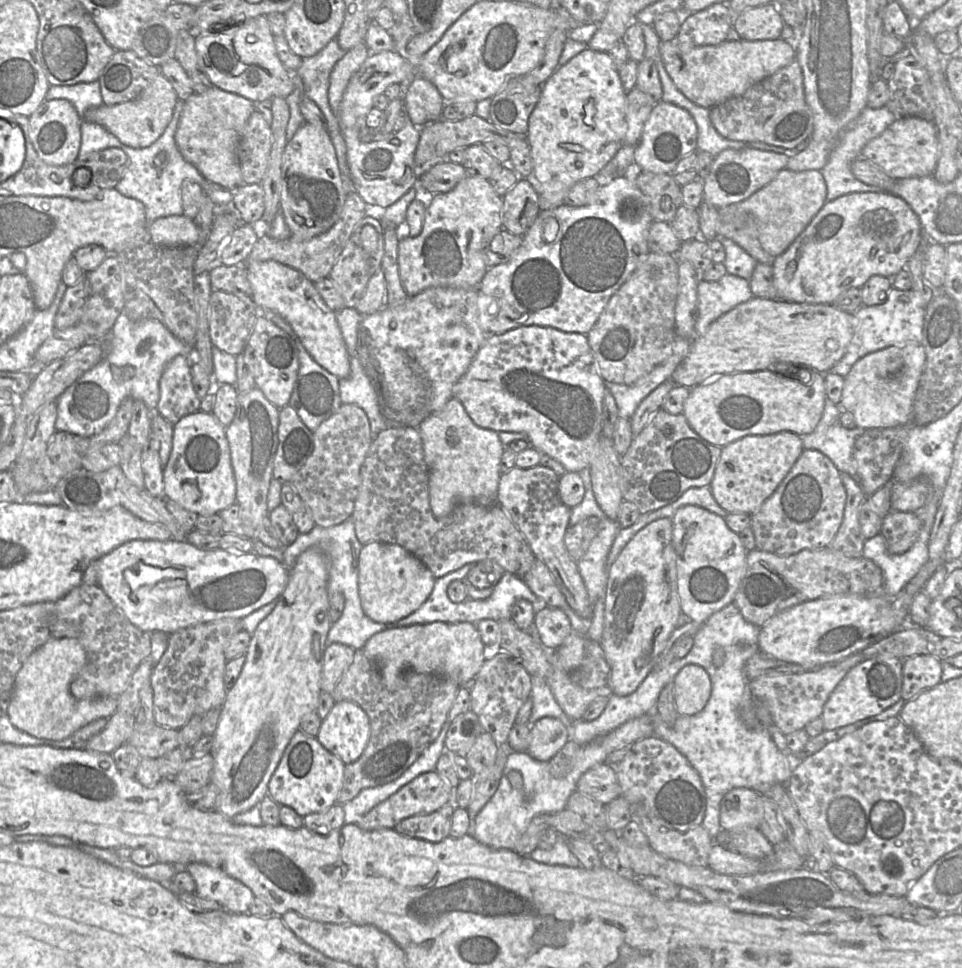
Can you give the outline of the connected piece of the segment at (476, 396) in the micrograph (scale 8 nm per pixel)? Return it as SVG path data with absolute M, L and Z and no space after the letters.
M537 325L523 326L502 334L488 335L475 355L466 373L453 387L453 397L464 406L472 421L479 427L498 432L519 432L528 436L530 447L547 454L563 465L566 472L580 472L589 467L594 447L602 436L602 403L607 391L607 383L598 373L592 349L586 334L564 332L553 327Z

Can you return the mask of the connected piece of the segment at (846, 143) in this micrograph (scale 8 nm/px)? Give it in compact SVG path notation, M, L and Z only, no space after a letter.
M886 106L880 108L865 107L861 113L843 130L840 139L832 152L826 165L820 170L826 187L827 200L835 200L842 195L856 192L880 192L881 189L867 185L854 177L851 171L852 163L861 157L864 146L873 138L879 136L898 117L894 115Z

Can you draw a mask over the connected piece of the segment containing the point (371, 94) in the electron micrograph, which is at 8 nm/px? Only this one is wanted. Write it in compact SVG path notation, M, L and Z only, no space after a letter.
M383 51L371 53L360 69L350 79L339 106L340 126L364 127L364 119L374 107L374 99L392 84L407 87L416 77L412 76L412 65L400 53Z

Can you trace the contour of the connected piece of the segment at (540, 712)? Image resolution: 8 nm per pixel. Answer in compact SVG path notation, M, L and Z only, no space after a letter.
M531 676L532 712L528 724L534 724L542 717L554 717L559 719L568 729L571 736L571 720L557 703L546 678Z

